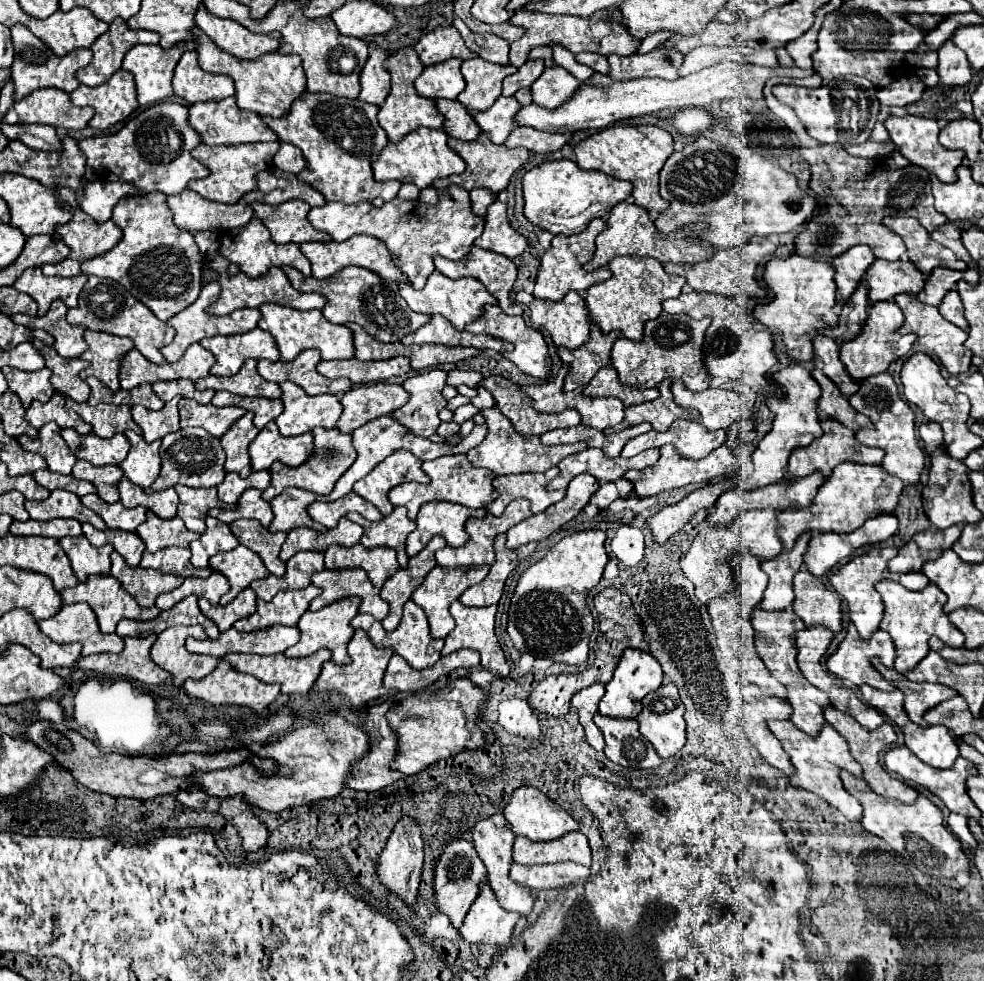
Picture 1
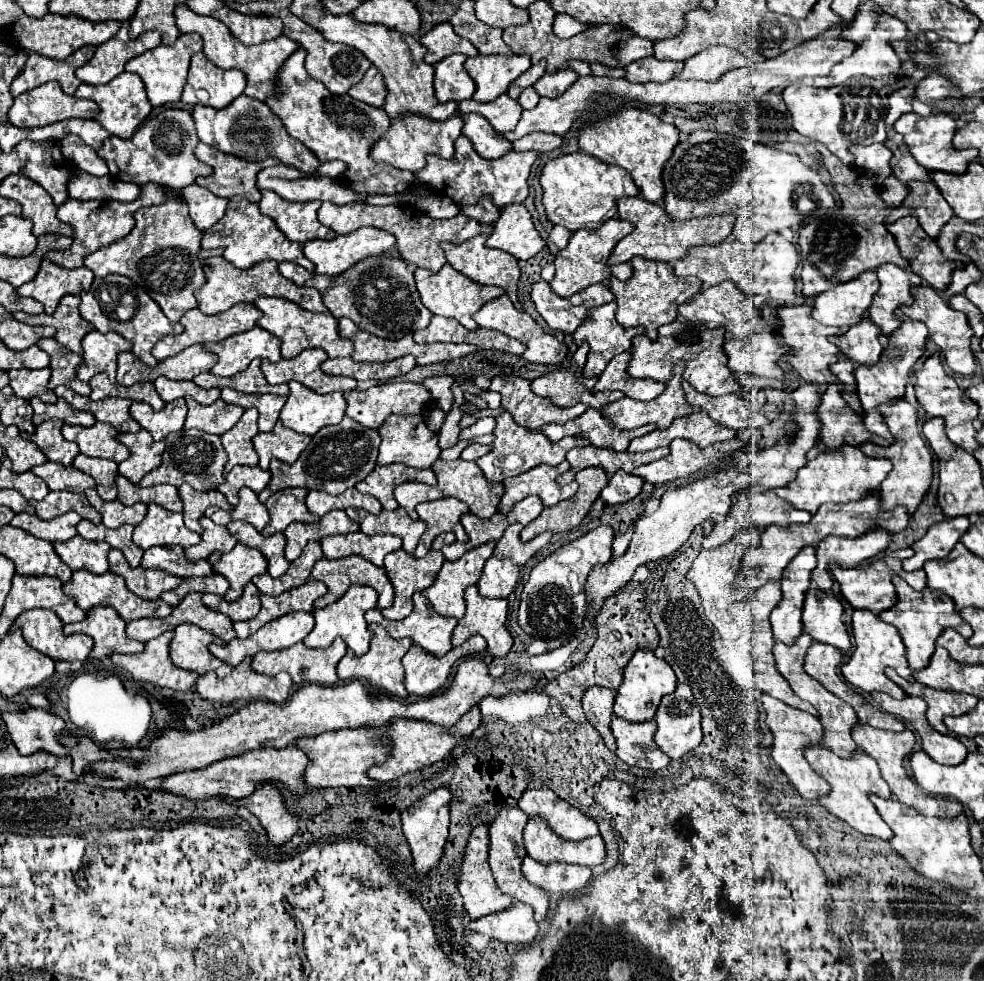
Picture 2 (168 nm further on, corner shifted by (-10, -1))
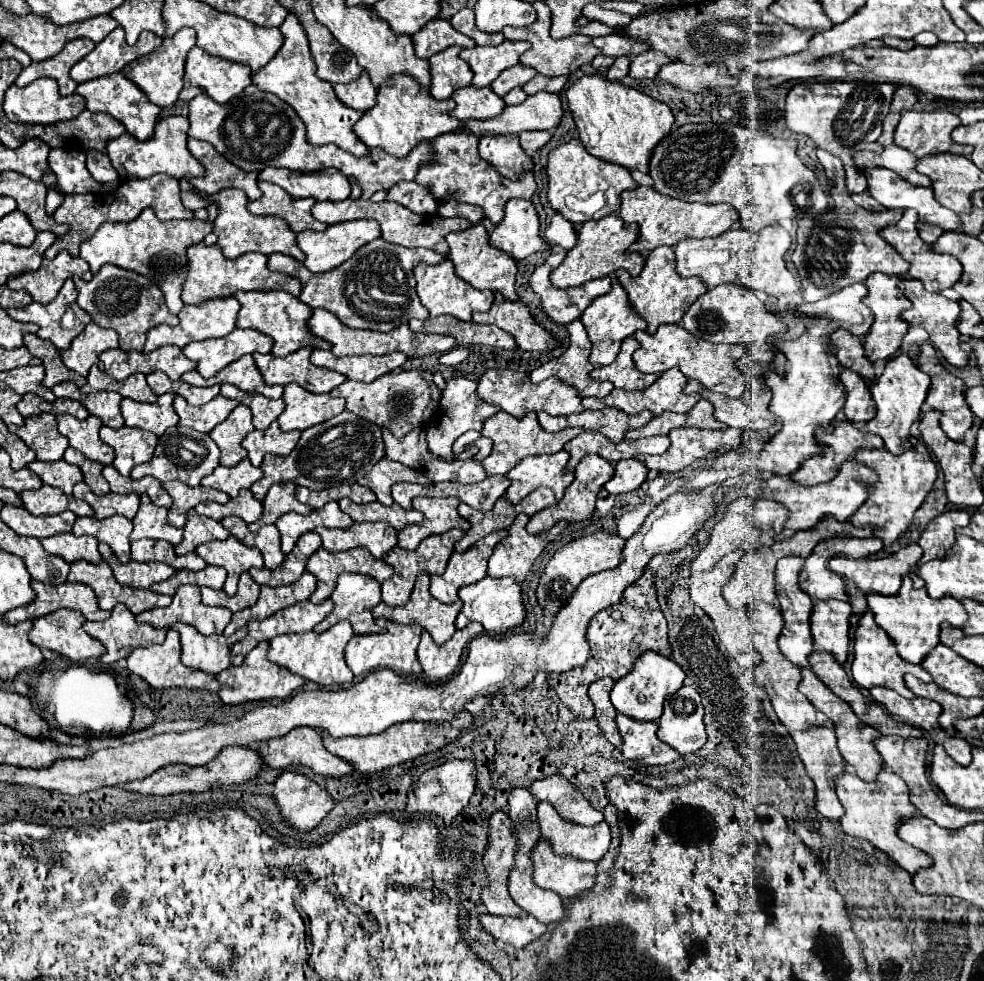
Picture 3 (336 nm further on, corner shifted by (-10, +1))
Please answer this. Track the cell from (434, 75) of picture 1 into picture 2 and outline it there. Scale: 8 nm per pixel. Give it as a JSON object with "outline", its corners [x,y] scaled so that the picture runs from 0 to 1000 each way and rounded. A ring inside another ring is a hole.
{"outline":[[[459,55],[453,57],[443,65],[443,77],[441,77],[441,92],[445,104],[467,104],[476,102],[482,96],[482,82],[472,71],[472,55]]]}

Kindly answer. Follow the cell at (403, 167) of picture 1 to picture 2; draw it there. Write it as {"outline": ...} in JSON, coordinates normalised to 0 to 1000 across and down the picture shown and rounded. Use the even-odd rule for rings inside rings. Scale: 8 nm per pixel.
{"outline":[[[411,114],[411,118],[396,120],[396,130],[394,135],[378,149],[376,157],[380,163],[394,165],[396,169],[404,173],[415,173],[415,175],[425,175],[433,167],[435,157],[443,157],[449,161],[459,161],[461,159],[461,143],[470,137],[470,120],[467,116],[459,116],[455,122],[435,122],[433,118],[423,118],[417,114]]]}

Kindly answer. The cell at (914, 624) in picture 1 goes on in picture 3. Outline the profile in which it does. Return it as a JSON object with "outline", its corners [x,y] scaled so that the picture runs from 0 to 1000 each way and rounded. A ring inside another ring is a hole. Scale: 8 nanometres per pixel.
{"outline":[[[925,587],[917,589],[917,597],[913,601],[913,606],[909,608],[894,608],[894,606],[882,606],[882,620],[888,626],[890,636],[904,648],[909,650],[911,659],[913,659],[913,667],[925,675],[925,677],[935,677],[939,673],[939,669],[951,661],[953,656],[953,646],[955,646],[955,636],[963,634],[967,638],[980,638],[984,632],[984,626],[980,622],[980,618],[970,612],[970,610],[943,610],[941,601],[935,599],[931,601],[925,595]]]}

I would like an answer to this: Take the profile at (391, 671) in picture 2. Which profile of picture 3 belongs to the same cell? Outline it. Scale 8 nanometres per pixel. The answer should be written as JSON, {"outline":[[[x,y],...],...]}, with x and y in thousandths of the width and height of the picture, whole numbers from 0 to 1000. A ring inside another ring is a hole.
{"outline":[[[388,632],[388,640],[390,640],[388,646],[358,648],[358,652],[354,654],[350,667],[352,667],[352,677],[358,683],[358,687],[366,689],[366,687],[372,687],[376,683],[394,681],[411,691],[425,691],[425,687],[429,687],[429,683],[427,683],[427,677],[423,673],[423,659],[427,654],[427,646],[431,644],[431,640],[427,640],[427,638],[402,638],[402,634],[394,634],[394,632]]]}

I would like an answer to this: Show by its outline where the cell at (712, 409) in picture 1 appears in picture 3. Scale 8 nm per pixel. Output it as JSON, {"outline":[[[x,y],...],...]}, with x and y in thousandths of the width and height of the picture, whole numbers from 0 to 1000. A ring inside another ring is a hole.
{"outline":[[[699,387],[699,391],[695,393],[695,402],[711,402],[713,406],[717,406],[726,414],[726,426],[744,436],[758,438],[764,434],[764,430],[760,428],[760,414],[754,406],[742,406],[730,400],[715,398],[715,393],[711,393],[707,387]]]}

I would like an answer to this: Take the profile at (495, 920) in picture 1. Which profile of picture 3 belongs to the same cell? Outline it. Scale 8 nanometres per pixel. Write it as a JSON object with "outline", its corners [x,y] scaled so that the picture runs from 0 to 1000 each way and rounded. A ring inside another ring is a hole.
{"outline":[[[490,932],[488,942],[496,952],[500,952],[504,958],[510,958],[514,962],[520,962],[522,966],[530,966],[537,960],[549,956],[555,950],[555,942],[547,940],[543,934],[533,936],[520,936],[520,934],[500,934]]]}

